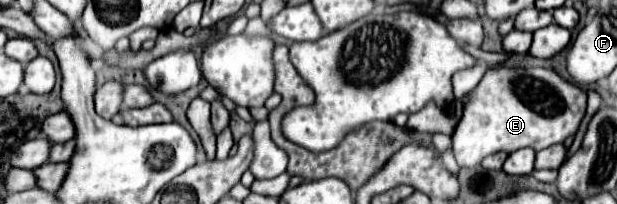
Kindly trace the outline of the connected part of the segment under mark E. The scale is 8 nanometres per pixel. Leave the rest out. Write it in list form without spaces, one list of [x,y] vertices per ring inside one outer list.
[[[496,67],[486,71],[478,87],[474,89],[474,95],[470,103],[464,109],[464,115],[460,123],[456,125],[456,131],[452,135],[454,143],[454,157],[460,167],[476,167],[486,155],[504,151],[512,153],[522,147],[530,147],[534,151],[546,149],[556,143],[564,143],[568,137],[576,135],[582,119],[586,115],[586,91],[578,85],[562,79],[556,71],[544,69],[544,67]]]

